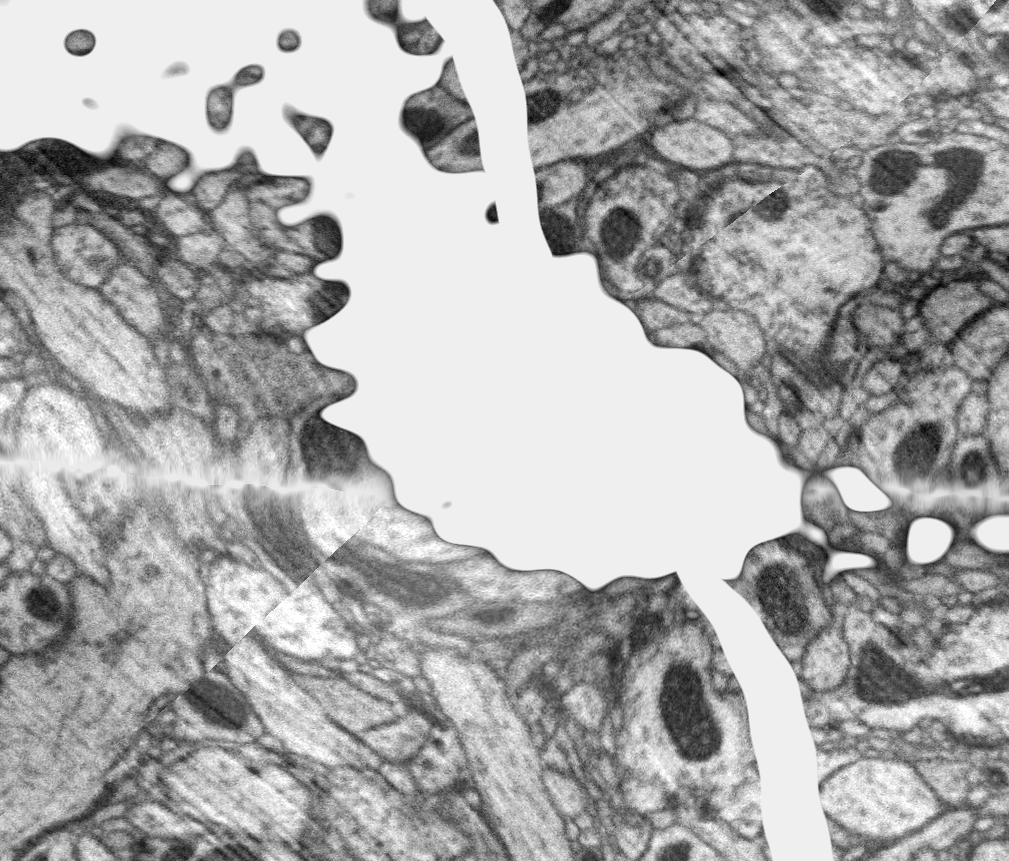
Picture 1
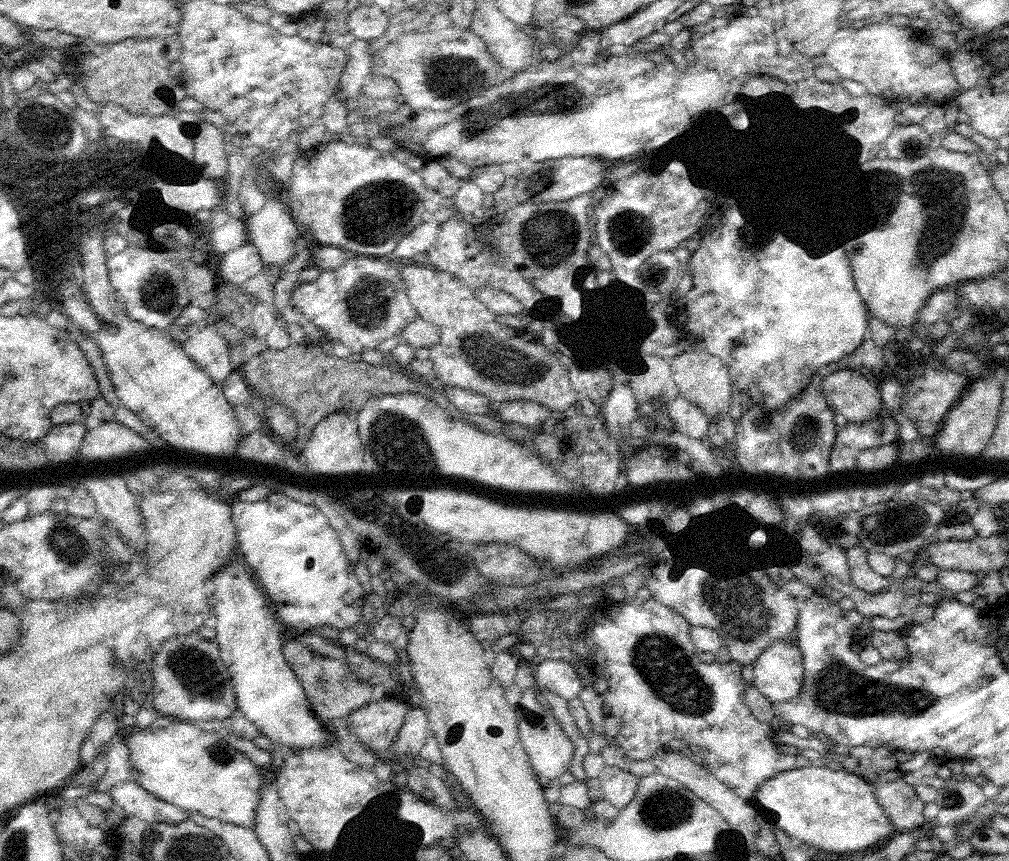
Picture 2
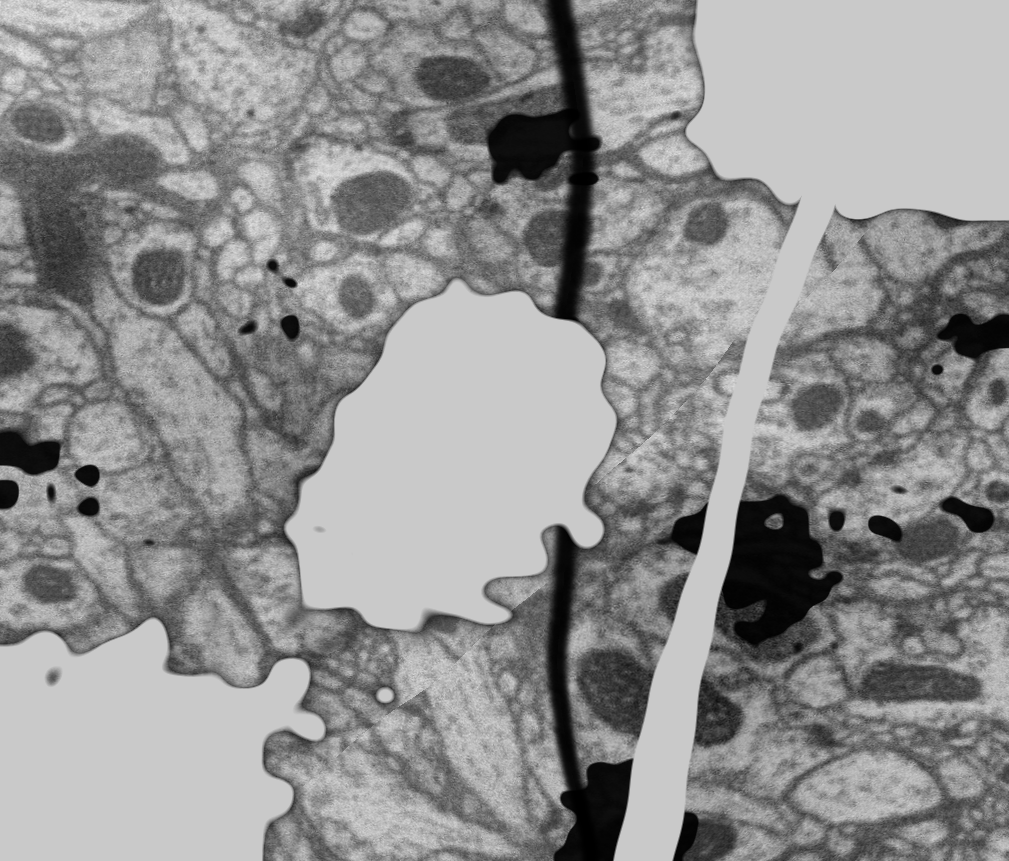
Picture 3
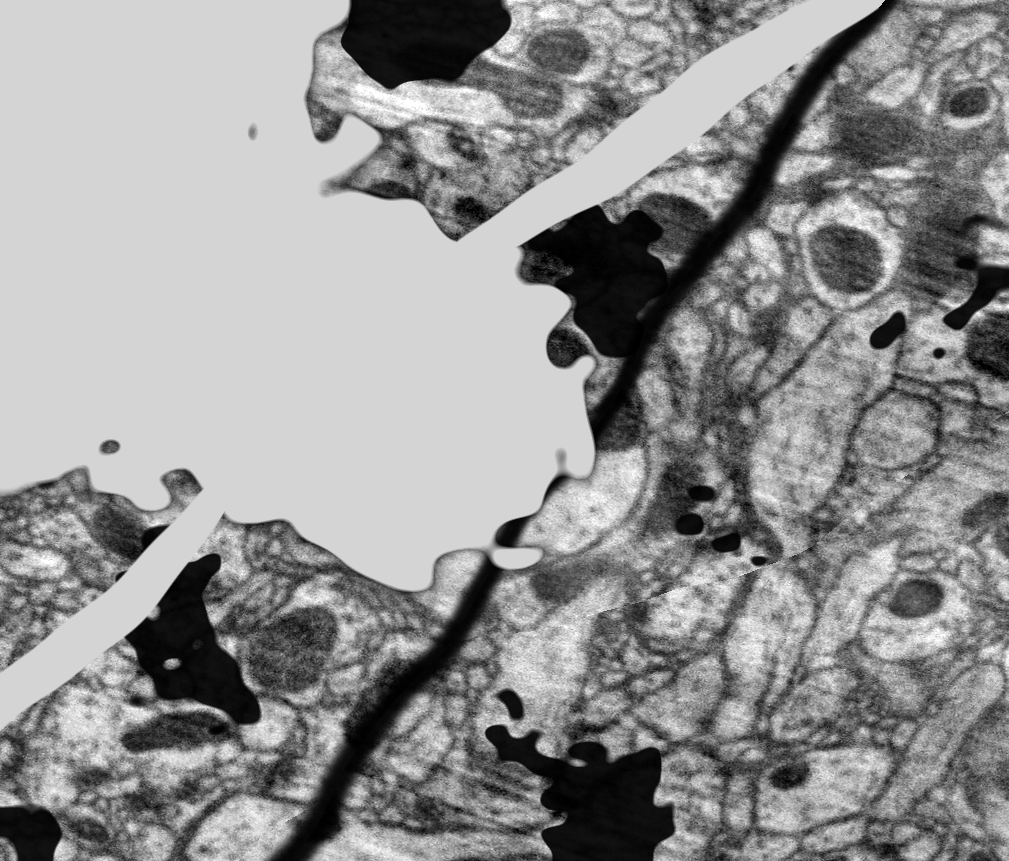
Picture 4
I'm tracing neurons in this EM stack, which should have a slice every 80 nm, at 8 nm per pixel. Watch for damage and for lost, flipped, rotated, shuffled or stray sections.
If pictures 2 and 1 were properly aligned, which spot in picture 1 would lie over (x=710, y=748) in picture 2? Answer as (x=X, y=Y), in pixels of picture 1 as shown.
(x=714, y=791)

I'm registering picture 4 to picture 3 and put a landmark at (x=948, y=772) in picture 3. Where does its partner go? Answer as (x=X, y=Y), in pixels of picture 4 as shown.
(x=166, y=832)

